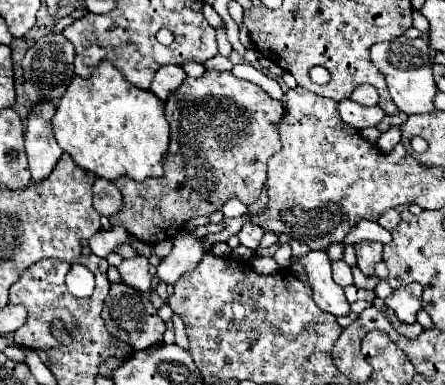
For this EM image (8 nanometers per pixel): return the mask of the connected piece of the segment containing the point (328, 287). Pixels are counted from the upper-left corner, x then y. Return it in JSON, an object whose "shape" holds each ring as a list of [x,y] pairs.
{"shape":[[[312,250],[308,256],[298,258],[308,274],[308,282],[314,292],[314,302],[320,310],[332,314],[332,316],[348,316],[350,304],[346,302],[344,290],[334,282],[330,258],[322,250]]]}

